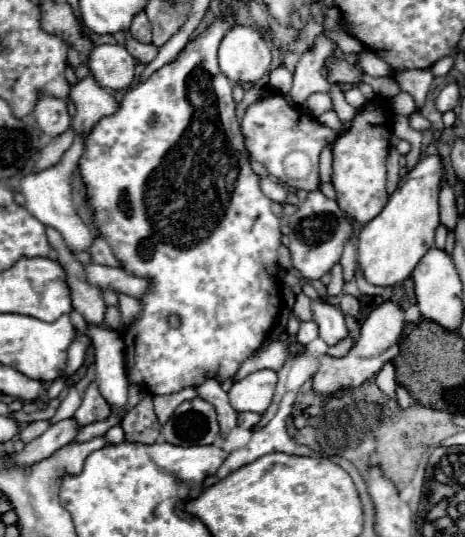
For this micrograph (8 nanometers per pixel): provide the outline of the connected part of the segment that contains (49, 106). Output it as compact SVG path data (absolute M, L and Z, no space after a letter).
M42 95L36 109L34 109L34 117L38 117L38 125L40 129L50 135L52 139L62 135L64 131L70 129L70 115L66 109L66 101L56 99L56 97L48 97Z

